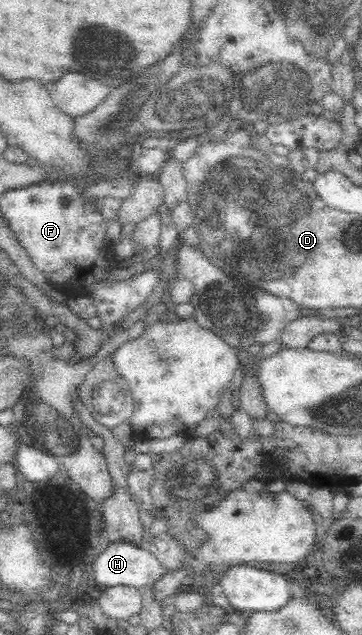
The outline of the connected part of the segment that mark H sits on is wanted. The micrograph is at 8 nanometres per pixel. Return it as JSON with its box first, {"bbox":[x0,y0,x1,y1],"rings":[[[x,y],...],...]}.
{"bbox":[91,538,166,589],"rings":[[[121,538],[103,544],[103,547],[96,550],[96,553],[97,557],[92,563],[93,576],[91,579],[101,588],[130,585],[142,589],[145,585],[154,585],[157,579],[165,573],[166,567],[149,550],[139,548]]]}

